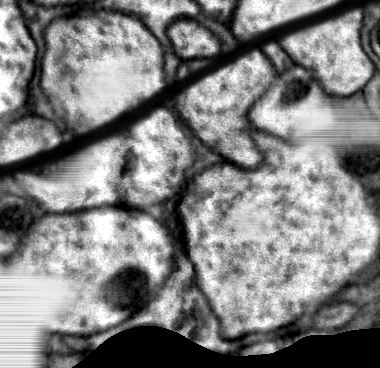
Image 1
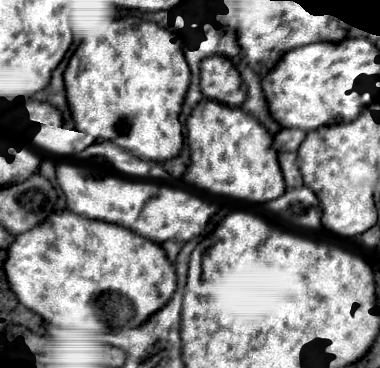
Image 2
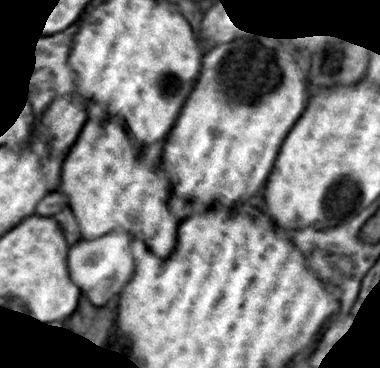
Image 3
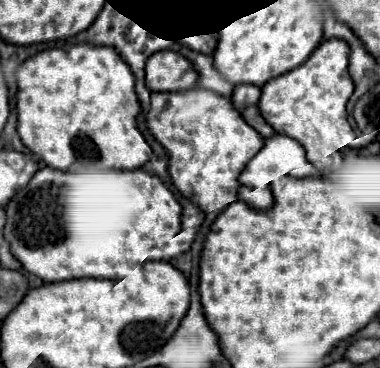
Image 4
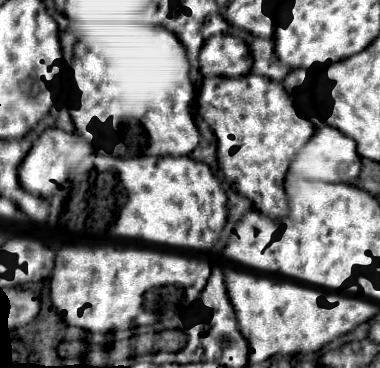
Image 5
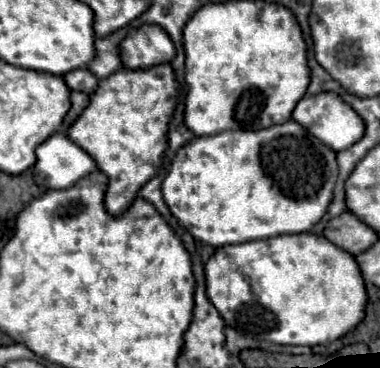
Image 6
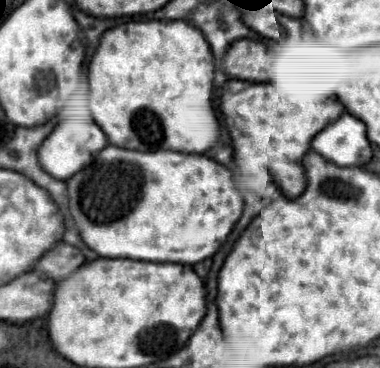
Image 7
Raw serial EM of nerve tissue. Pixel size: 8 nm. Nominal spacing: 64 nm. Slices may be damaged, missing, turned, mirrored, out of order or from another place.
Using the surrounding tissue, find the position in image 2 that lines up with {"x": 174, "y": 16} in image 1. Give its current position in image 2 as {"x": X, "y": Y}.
{"x": 212, "y": 51}

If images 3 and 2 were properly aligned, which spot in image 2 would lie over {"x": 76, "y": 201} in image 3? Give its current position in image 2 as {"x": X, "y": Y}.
{"x": 270, "y": 157}

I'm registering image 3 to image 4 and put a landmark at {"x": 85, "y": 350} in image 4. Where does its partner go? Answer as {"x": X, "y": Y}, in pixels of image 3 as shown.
{"x": 378, "y": 159}

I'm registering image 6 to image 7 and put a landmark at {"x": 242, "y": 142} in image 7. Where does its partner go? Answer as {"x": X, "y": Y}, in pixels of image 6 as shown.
{"x": 155, "y": 128}

